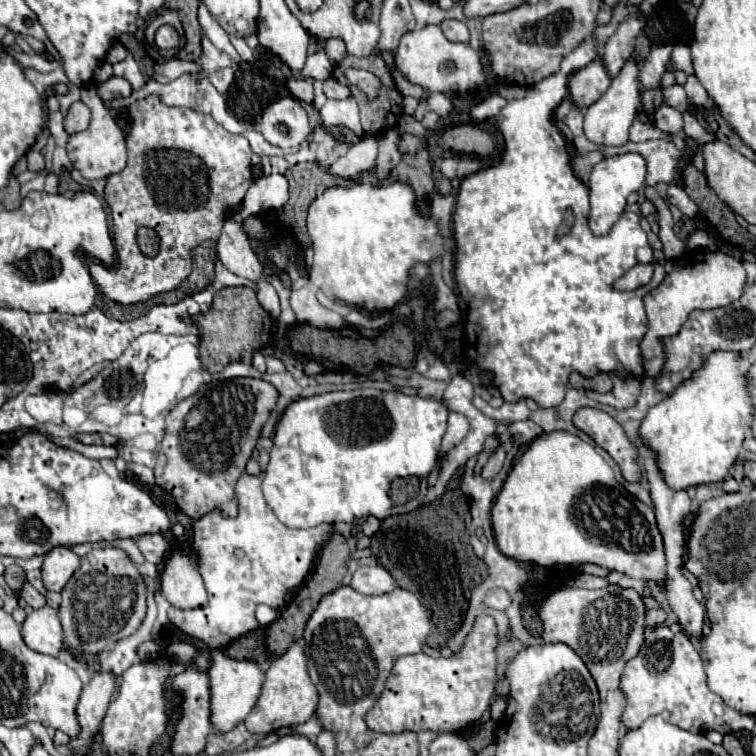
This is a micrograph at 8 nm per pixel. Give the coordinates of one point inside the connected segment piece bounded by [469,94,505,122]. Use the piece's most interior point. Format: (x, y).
(489, 108)

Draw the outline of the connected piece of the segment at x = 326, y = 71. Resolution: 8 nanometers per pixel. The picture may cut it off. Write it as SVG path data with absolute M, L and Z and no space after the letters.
M321 48L315 54L311 54L305 62L305 68L301 70L301 74L305 78L315 78L315 80L325 80L329 78L333 72L333 64L327 58L327 52Z

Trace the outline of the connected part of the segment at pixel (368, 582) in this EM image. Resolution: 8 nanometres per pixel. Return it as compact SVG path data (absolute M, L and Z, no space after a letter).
M379 564L359 566L355 570L349 586L353 590L357 590L359 594L385 594L385 592L391 592L393 588L397 588L391 574L385 568L381 568Z

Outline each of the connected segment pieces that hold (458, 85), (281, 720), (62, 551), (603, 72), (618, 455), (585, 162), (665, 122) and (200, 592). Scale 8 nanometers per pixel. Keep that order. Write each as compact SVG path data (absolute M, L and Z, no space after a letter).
M425 26L403 34L395 52L395 66L411 84L417 84L429 92L457 94L485 84L479 54L469 44L455 44L447 40L439 26Z
M293 644L283 656L275 658L265 672L265 682L263 682L263 692L255 704L255 708L249 712L245 718L245 726L249 732L255 734L269 734L273 730L279 730L283 726L297 726L307 722L315 710L317 710L317 688L309 678L307 672L307 658L305 650L299 644Z
M59 546L45 554L43 560L43 584L49 592L61 592L63 586L69 582L69 578L79 568L79 556L71 552L71 548Z
M599 56L571 76L569 94L579 108L587 108L607 92L609 84L611 76L603 64L603 58Z
M579 408L573 416L573 424L595 440L621 468L621 474L627 482L639 480L637 454L631 446L627 434L615 418L597 408Z
M589 152L589 154L583 154L583 156L575 156L573 158L573 170L577 172L577 176L587 182L589 180L589 174L593 170L593 166L597 162L603 160L603 152Z
M661 106L657 112L655 112L655 126L661 128L663 132L667 134L679 134L683 130L683 116L679 110L675 108L669 108L669 106Z
M181 546L171 548L159 572L161 594L175 608L197 608L207 600L207 592L193 554Z

